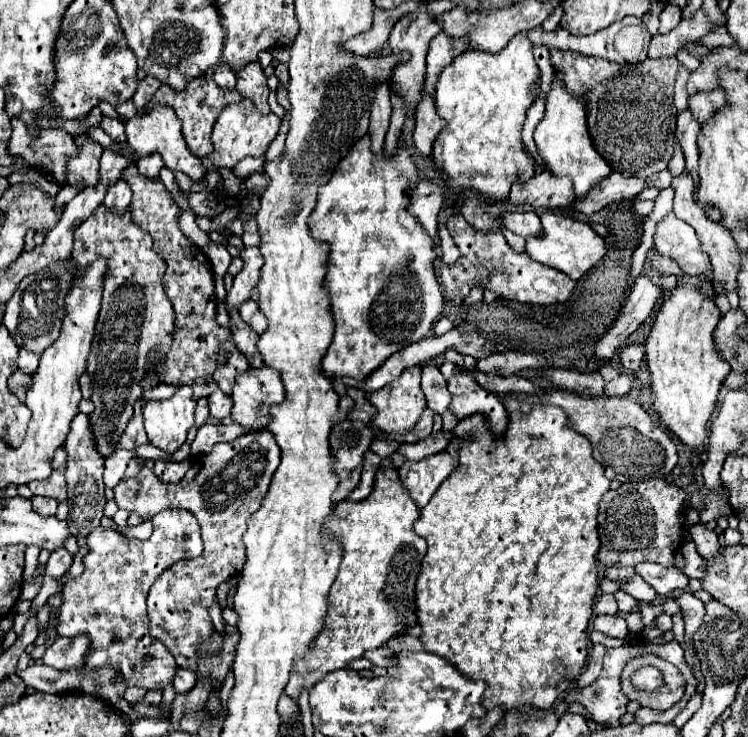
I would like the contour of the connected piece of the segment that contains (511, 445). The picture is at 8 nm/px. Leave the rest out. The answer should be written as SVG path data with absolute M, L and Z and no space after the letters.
M504 399L504 405L510 413L510 425L504 433L504 437L498 441L492 433L488 433L488 425L482 421L482 417L468 417L458 421L452 435L456 439L450 441L446 453L452 453L458 457L456 471L440 485L440 491L434 493L430 503L422 509L420 519L414 521L414 531L422 535L428 543L426 557L422 561L422 571L416 579L416 617L418 625L422 627L420 641L424 643L424 649L428 653L434 653L438 657L448 659L462 675L468 679L482 679L488 689L482 695L484 709L490 711L494 707L502 707L502 713L518 711L518 709L550 709L554 701L570 687L570 683L576 681L576 677L582 673L586 657L588 657L588 627L592 621L592 605L594 597L598 593L598 565L596 565L596 553L600 549L598 529L596 529L596 515L598 515L598 503L602 495L608 491L610 481L604 475L604 467L592 457L592 447L588 439L578 435L566 425L566 415L560 407L550 405L538 405L528 415L518 411L516 399Z

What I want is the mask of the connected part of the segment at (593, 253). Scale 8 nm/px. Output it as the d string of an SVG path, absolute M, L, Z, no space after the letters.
M550 211L542 213L540 219L542 219L544 235L526 241L526 253L532 259L536 259L538 263L554 267L554 269L566 273L570 279L578 281L588 269L592 269L596 263L600 263L604 259L606 243L588 223L572 219L572 217L562 217L562 215L550 213Z

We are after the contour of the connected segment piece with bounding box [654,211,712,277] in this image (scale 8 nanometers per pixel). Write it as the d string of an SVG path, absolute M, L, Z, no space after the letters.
M672 211L656 225L654 247L656 251L670 255L684 273L698 273L706 277L712 275L710 257L702 251L696 231Z

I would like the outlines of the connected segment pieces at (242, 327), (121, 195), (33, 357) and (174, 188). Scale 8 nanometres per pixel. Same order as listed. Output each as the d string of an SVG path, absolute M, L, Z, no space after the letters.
M228 309L228 315L230 315L230 331L236 343L236 349L242 355L246 355L250 367L262 367L264 361L260 359L260 353L256 351L256 333L240 319L238 310Z
M120 179L118 183L114 183L108 189L108 195L104 199L104 207L110 209L110 211L114 211L116 215L122 215L130 207L130 197L132 197L132 191L130 191L128 183Z
M20 349L20 355L18 355L18 369L26 375L34 375L36 369L38 369L38 361L40 357L36 353L30 353L26 349Z
M164 166L161 169L159 178L164 183L165 187L169 190L172 197L180 193L180 189L174 181L174 174L167 167Z

